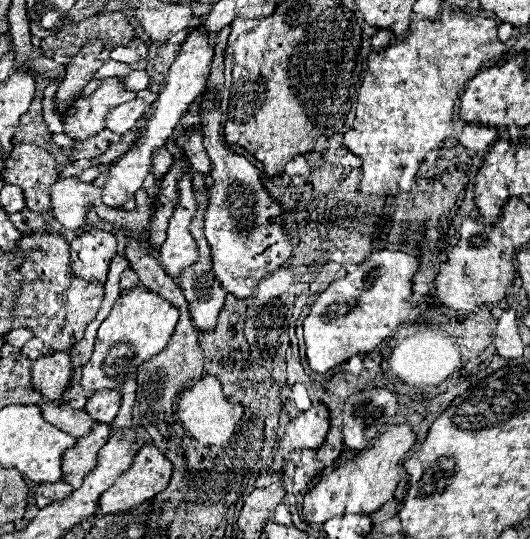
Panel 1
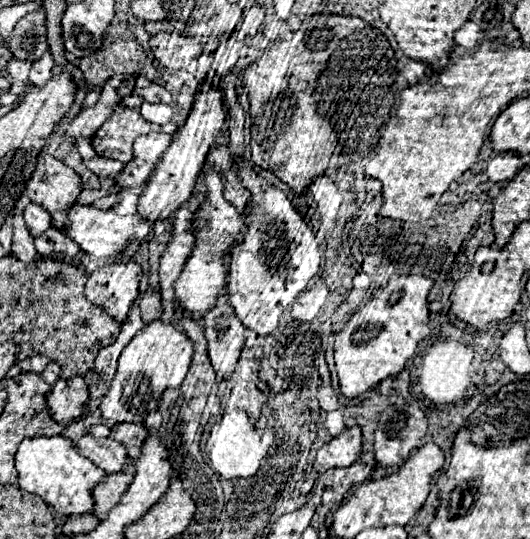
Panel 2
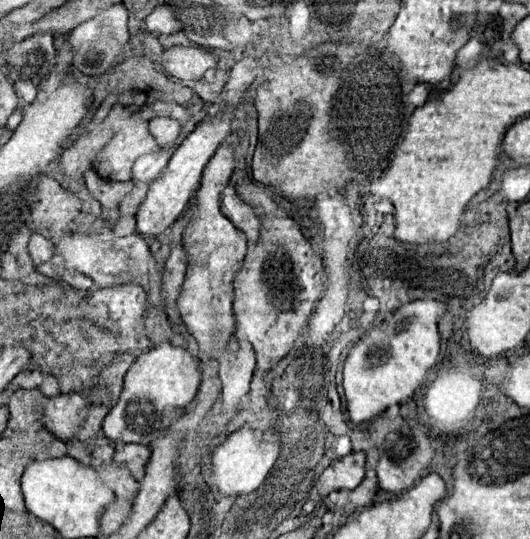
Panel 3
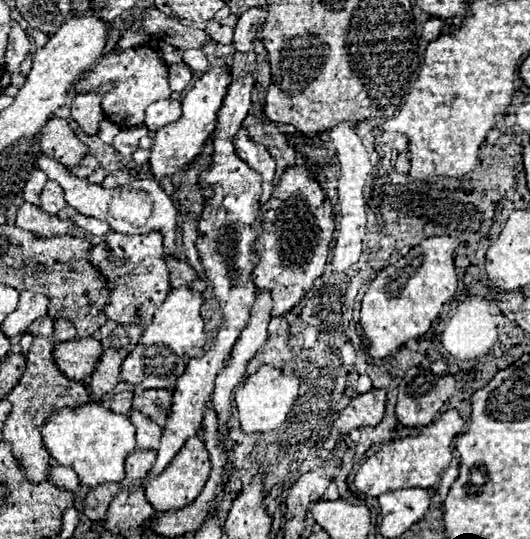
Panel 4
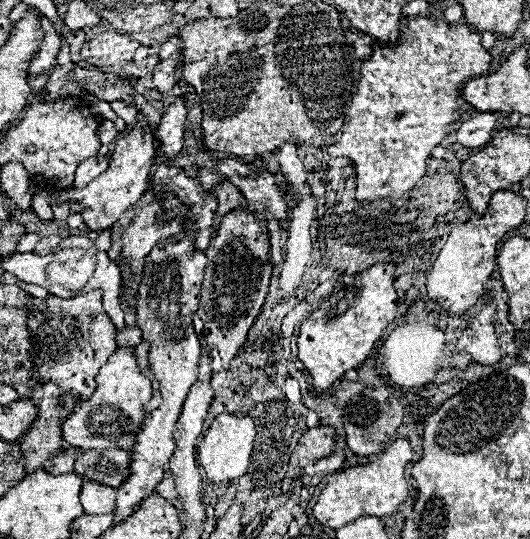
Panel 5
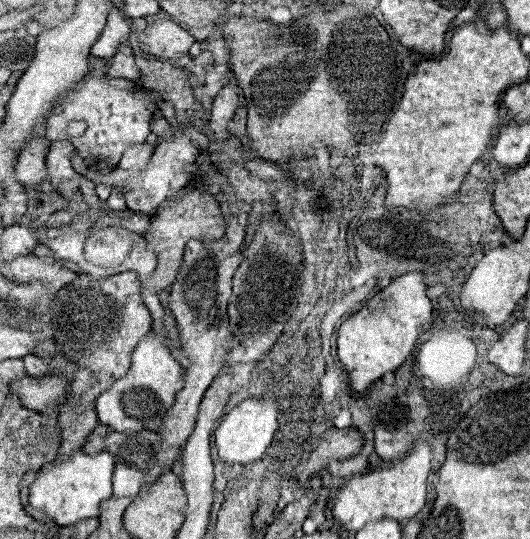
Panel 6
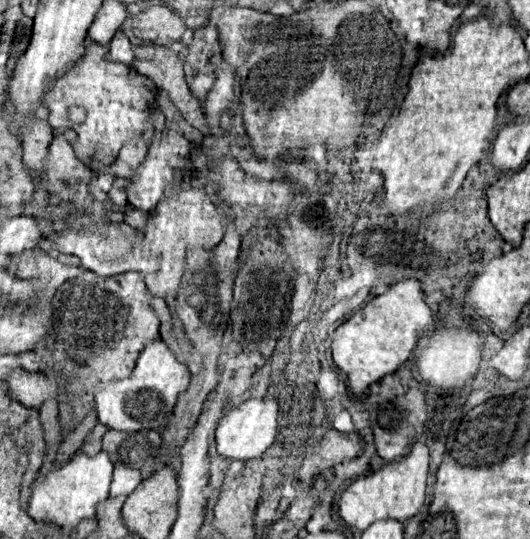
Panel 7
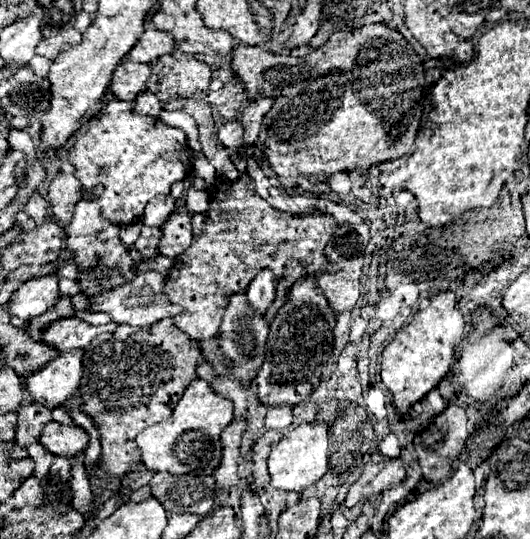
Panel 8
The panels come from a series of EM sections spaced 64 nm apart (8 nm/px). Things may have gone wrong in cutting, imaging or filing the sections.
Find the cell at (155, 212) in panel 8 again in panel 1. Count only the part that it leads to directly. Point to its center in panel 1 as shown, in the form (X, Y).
(122, 120)

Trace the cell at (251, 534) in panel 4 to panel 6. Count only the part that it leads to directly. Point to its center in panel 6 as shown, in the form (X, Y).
(234, 533)

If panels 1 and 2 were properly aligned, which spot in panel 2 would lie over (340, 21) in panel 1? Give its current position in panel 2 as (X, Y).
(372, 52)

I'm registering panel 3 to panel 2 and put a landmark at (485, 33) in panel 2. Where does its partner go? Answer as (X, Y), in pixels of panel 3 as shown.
(484, 53)

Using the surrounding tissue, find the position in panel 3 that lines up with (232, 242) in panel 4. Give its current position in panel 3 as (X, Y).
(216, 301)

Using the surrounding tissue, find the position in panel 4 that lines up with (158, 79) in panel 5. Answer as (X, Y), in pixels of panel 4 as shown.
(235, 39)

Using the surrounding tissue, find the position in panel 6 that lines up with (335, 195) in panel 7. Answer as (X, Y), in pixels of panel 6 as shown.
(339, 187)

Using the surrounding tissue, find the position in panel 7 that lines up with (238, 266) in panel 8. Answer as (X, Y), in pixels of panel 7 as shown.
(205, 228)

